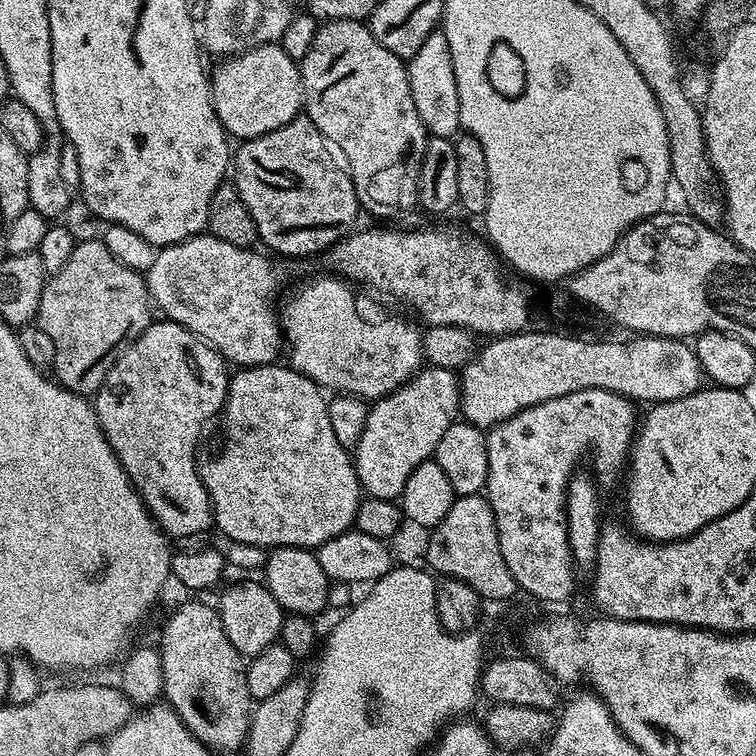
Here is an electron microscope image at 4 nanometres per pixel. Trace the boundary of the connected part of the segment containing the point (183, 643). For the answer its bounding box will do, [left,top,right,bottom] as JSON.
[158,598,254,753]

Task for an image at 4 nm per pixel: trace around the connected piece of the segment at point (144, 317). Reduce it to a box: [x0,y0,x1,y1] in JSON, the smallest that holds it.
[35,239,153,398]

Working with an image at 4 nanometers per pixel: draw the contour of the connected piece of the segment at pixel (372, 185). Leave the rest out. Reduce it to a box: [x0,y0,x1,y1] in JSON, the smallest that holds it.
[298,20,426,216]

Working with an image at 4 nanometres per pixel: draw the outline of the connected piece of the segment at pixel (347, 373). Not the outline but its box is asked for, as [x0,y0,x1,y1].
[278,275,425,402]

